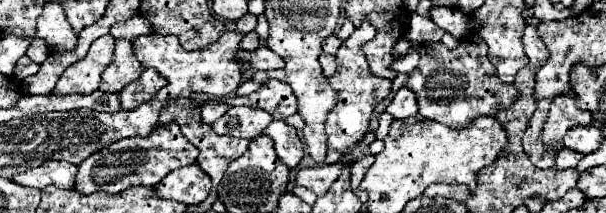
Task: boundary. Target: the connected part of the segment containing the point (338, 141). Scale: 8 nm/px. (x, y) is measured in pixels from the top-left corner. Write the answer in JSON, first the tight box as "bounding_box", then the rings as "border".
{"bounding_box":[325,21,391,153],"border":[[[363,21],[363,27],[355,29],[353,35],[343,41],[343,45],[339,47],[339,51],[335,55],[337,69],[329,77],[329,83],[331,83],[333,89],[339,91],[339,101],[337,101],[335,109],[331,109],[331,113],[327,115],[327,121],[325,121],[325,129],[327,129],[327,137],[329,137],[327,145],[329,145],[331,151],[349,153],[351,147],[357,145],[363,139],[363,135],[367,131],[365,123],[369,123],[375,105],[379,101],[383,101],[389,95],[389,91],[391,91],[391,81],[389,79],[379,79],[379,77],[371,75],[367,59],[363,57],[361,47],[367,41],[371,41],[373,37],[375,37],[375,27],[371,23]]]}

